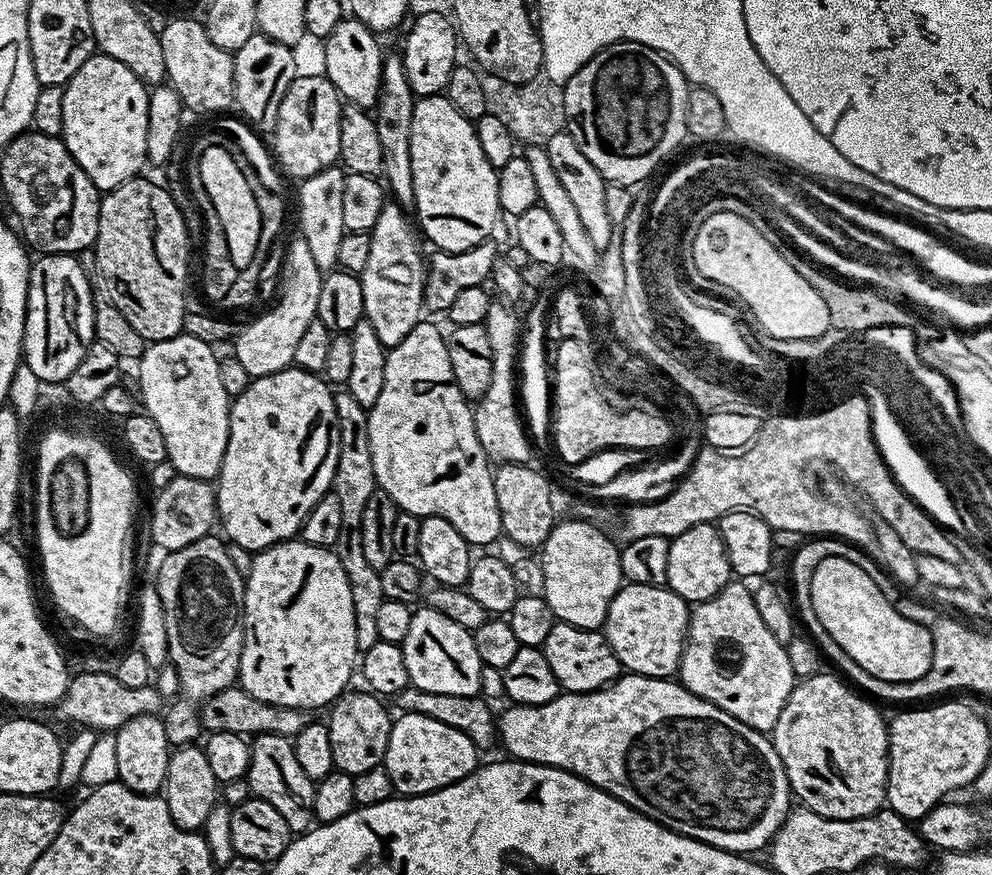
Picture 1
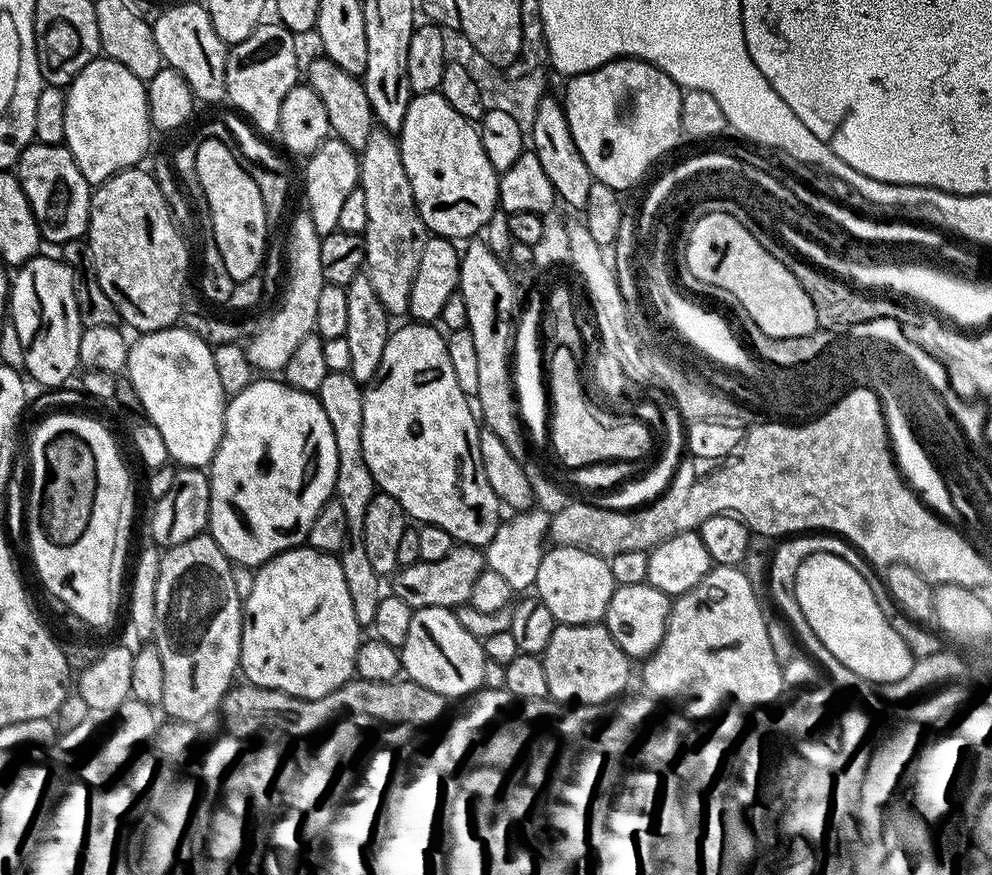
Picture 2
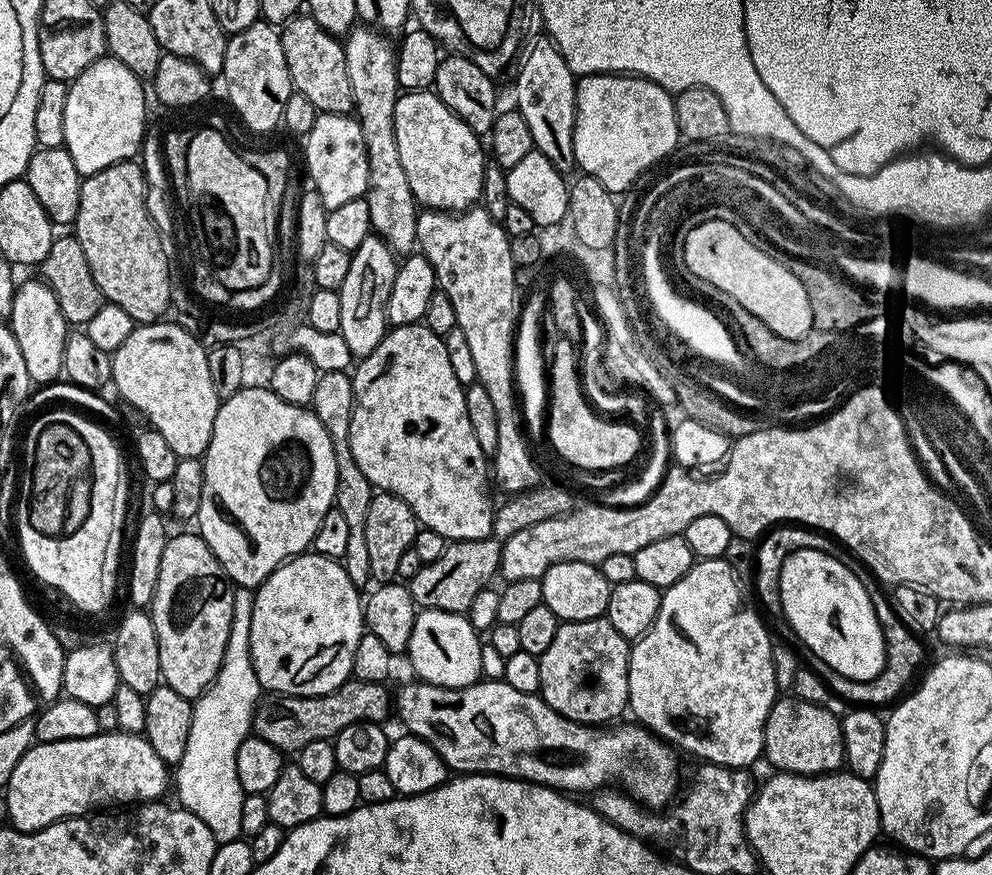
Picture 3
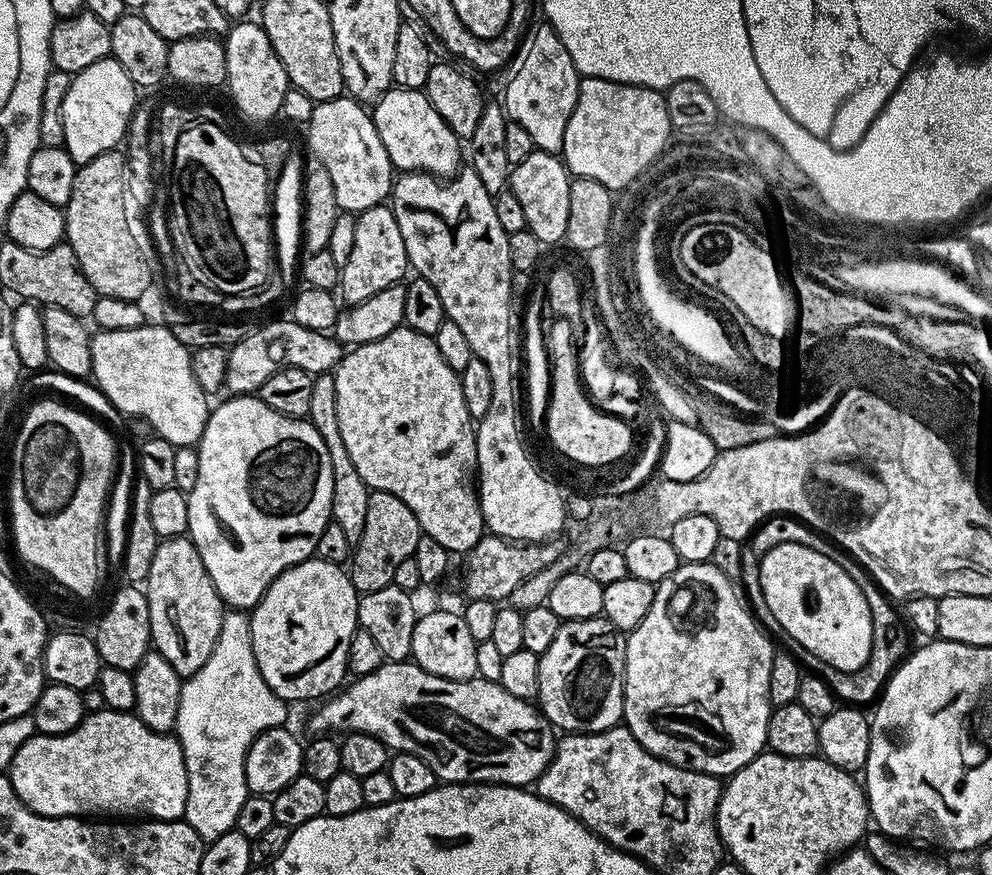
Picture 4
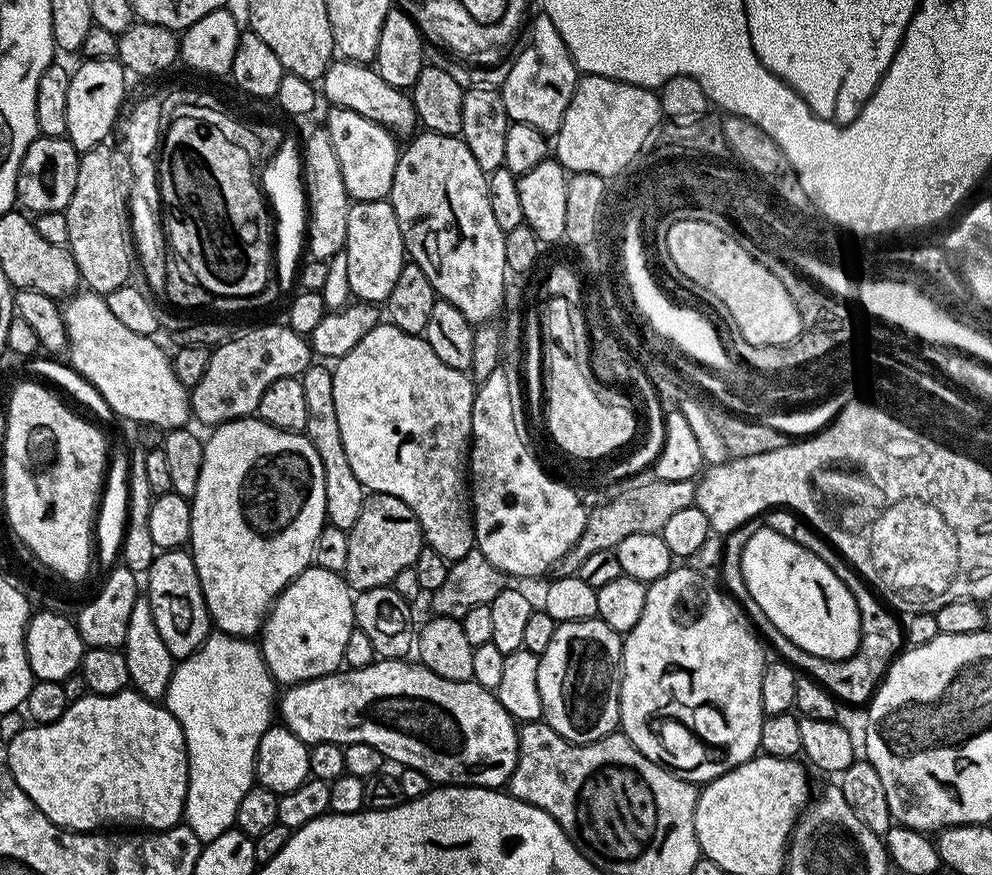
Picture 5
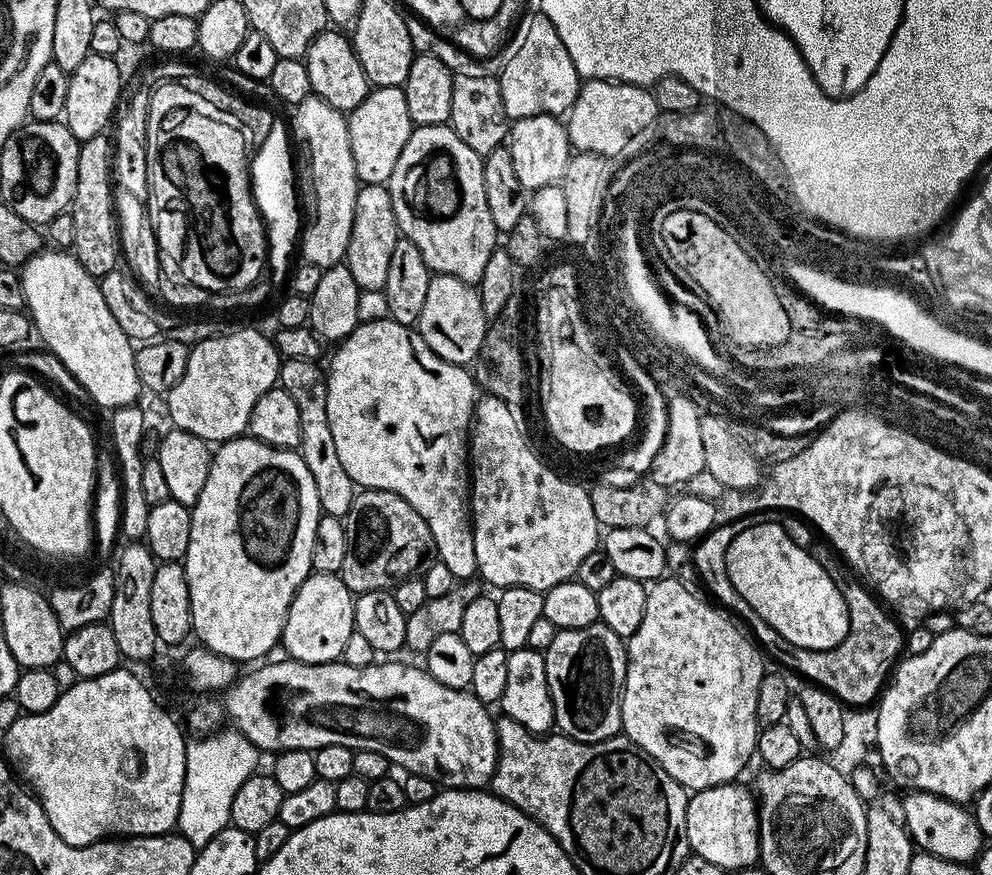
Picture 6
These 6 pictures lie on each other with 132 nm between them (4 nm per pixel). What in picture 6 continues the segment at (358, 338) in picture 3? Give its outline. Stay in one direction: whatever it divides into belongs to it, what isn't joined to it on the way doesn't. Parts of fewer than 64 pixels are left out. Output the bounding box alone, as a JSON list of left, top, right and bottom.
[346,188,398,292]

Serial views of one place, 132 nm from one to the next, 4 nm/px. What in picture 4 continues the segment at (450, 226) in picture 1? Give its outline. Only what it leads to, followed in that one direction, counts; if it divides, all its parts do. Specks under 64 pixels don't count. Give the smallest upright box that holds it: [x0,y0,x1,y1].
[370,86,462,178]

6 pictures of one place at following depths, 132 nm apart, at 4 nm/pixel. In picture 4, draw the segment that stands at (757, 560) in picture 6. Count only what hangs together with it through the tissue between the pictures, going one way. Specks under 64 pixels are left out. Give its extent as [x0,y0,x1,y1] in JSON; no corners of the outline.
[759,544,872,674]

